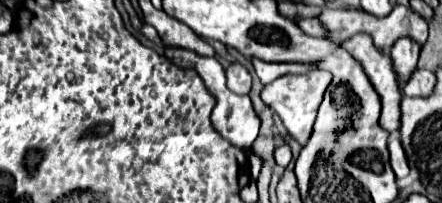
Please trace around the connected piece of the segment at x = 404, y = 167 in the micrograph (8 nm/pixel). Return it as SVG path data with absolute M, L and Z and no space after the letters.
M390 133L388 151L390 151L390 165L392 165L394 173L396 173L396 177L406 177L410 169L408 169L408 161L406 161L406 155L404 155L398 133Z

